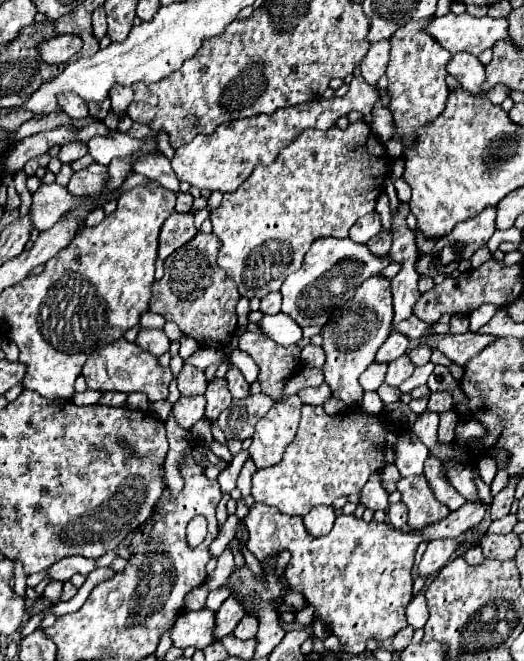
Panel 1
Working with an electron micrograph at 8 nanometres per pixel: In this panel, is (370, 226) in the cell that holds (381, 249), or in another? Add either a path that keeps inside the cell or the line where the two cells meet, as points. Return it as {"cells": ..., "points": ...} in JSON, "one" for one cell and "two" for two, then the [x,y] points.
{"cells":"two","points":[[366,245],[373,237],[380,235],[381,231],[384,230]]}

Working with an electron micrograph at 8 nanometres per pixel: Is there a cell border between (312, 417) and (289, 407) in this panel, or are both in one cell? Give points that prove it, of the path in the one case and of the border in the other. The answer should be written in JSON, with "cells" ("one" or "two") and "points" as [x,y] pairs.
{"cells":"two","points":[[258,468],[270,467],[281,461],[285,454],[285,449],[290,446],[297,436],[297,429],[299,428],[302,415],[301,409],[304,404]]}

